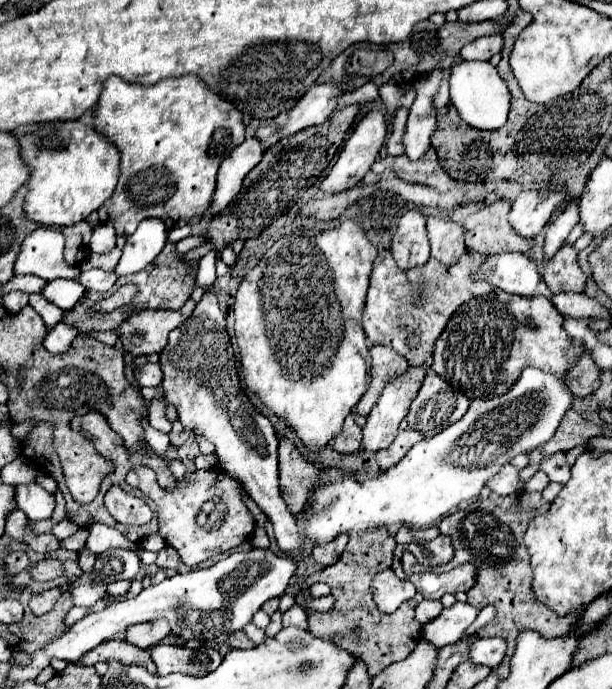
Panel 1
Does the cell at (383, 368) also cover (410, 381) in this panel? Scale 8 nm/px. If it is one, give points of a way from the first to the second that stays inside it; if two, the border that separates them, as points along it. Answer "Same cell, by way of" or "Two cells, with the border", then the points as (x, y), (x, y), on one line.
Two cells, with the border (366, 417), (379, 399), (382, 389), (385, 388), (387, 382), (405, 374), (410, 366)

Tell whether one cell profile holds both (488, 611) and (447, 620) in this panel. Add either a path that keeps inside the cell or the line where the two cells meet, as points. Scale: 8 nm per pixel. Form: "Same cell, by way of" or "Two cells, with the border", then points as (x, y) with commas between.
Two cells, with the border (460, 641), (468, 627), (477, 619), (477, 616), (479, 615), (480, 611)

